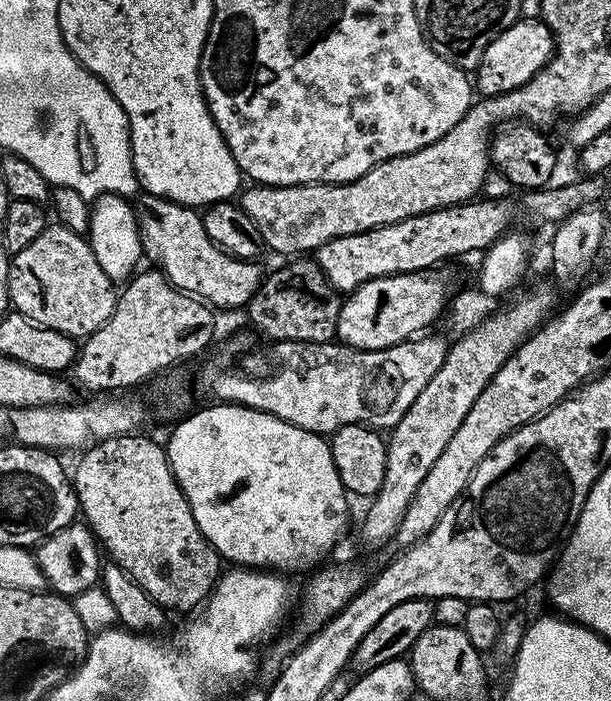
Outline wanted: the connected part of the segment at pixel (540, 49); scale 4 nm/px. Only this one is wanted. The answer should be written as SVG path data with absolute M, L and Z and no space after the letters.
M539 18L518 19L514 26L497 31L492 38L493 40L482 48L480 62L474 69L475 91L484 98L513 92L515 88L521 88L526 82L530 82L534 74L538 74L547 66L554 51L552 32Z

